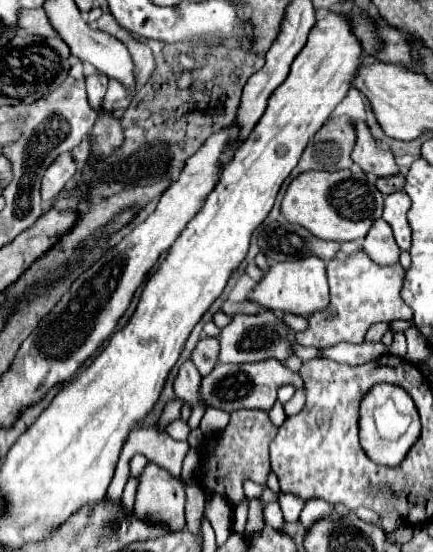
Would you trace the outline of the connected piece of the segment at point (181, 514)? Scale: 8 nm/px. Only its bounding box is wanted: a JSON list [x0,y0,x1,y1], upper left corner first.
[133,461,185,531]

